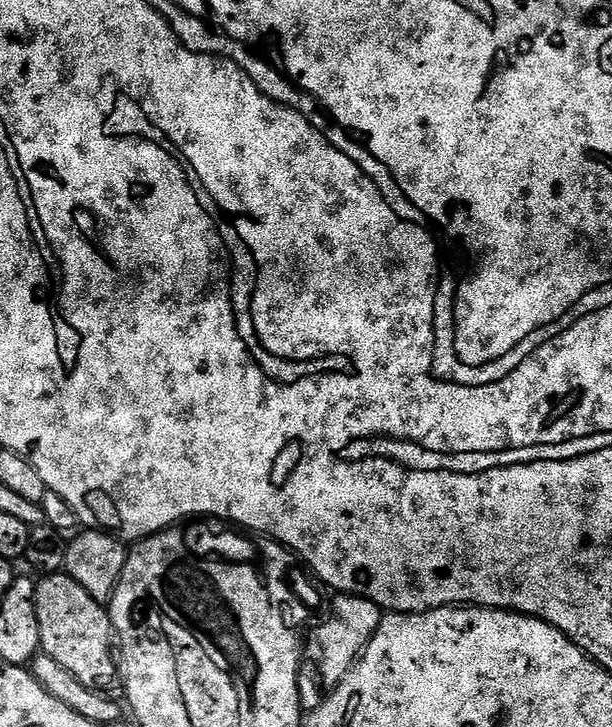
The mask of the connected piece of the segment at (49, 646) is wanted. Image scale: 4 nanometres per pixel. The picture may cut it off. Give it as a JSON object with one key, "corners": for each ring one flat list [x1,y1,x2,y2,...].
{"corners":[[48,574,37,583,36,586,36,605,38,606,38,630,40,631,40,647,43,655,54,658,82,686,95,688,97,690,108,690,112,683,118,680,118,660,112,657,112,640,114,644,114,629,112,617,109,609,105,605,99,604,90,594,86,594,84,585,79,580,70,578,67,574]]}

